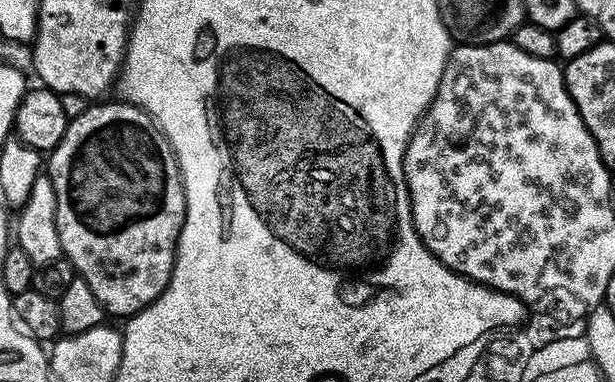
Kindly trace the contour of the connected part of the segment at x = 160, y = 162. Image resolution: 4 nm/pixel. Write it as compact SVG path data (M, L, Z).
M114 100L115 102L100 101L98 104L91 104L88 110L83 110L79 115L72 117L65 128L65 136L56 144L54 150L50 151L45 162L46 177L51 180L51 187L55 193L55 203L57 204L57 236L61 240L63 249L62 257L71 262L72 268L78 277L89 284L93 296L103 305L104 311L108 315L116 314L120 320L126 320L131 315L144 310L157 296L165 292L169 280L173 276L175 267L175 255L179 249L179 237L185 224L187 215L187 201L183 191L183 177L179 171L179 165L175 159L173 148L169 144L167 137L161 133L159 126L146 114L139 106L133 106L130 102Z

